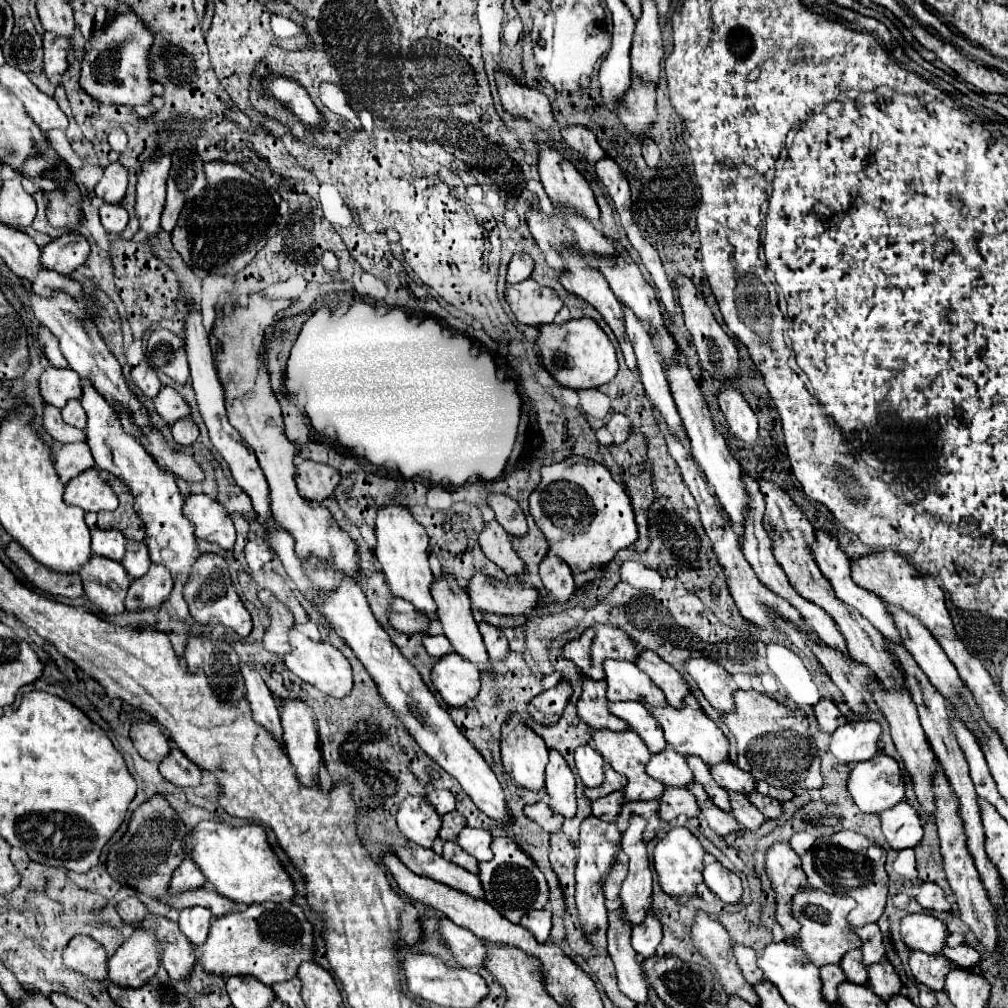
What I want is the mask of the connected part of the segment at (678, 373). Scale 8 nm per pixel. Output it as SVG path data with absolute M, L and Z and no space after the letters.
M680 348L676 350L676 368L666 368L666 380L670 384L678 414L682 418L682 424L686 428L686 436L690 438L690 452L692 452L694 460L702 468L708 484L714 488L714 494L718 496L722 508L728 512L732 522L744 524L744 512L748 508L748 494L744 492L744 484L740 480L740 464L730 454L730 448L726 446L724 436L714 428L714 424L710 420L708 404L706 404L706 400L704 400L704 396L700 392L700 386L694 380L692 372L688 368L686 356L684 356L684 352Z

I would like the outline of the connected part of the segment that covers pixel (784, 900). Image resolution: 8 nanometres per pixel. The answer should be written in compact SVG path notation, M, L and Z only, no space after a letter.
M776 842L766 854L766 870L776 892L776 920L784 930L784 940L796 944L800 924L792 918L792 896L808 888L808 880L802 870L800 856L788 846L788 842Z

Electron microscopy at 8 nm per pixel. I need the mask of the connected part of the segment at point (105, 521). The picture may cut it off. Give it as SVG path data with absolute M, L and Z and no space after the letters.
M122 480L110 482L114 492L120 498L120 506L114 512L98 512L98 526L100 528L116 528L130 540L144 540L144 524L136 516L132 508L132 492Z

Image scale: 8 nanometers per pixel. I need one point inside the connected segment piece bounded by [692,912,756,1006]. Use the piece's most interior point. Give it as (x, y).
(710, 937)

